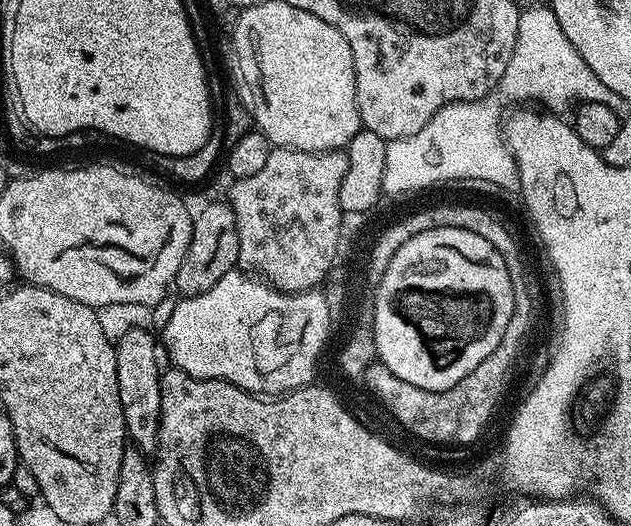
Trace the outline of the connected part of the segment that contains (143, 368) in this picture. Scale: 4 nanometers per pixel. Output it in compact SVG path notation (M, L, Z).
M128 331L115 344L118 397L122 401L122 417L127 438L142 452L155 452L160 436L160 376L162 366L156 360L158 339L148 331Z

